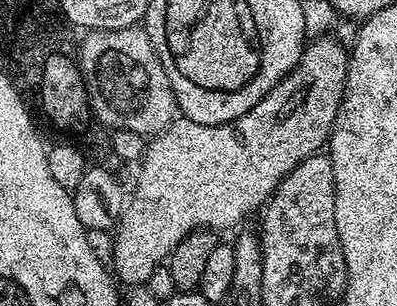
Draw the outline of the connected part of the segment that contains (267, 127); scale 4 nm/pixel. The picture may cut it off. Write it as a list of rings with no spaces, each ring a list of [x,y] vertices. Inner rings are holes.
[[[318,35],[313,38],[303,49],[300,59],[296,63],[296,67],[292,67],[292,71],[283,81],[276,87],[272,87],[272,91],[268,91],[268,95],[264,95],[264,99],[260,99],[260,103],[256,103],[256,107],[252,107],[252,111],[248,111],[244,115],[240,115],[234,121],[228,123],[220,123],[219,125],[201,125],[195,121],[185,119],[175,120],[173,125],[167,127],[163,133],[157,134],[147,144],[146,153],[142,156],[146,160],[146,173],[142,173],[142,181],[138,184],[138,201],[134,201],[134,205],[130,205],[130,213],[126,213],[126,221],[122,221],[122,227],[113,234],[112,237],[112,258],[114,257],[114,265],[112,269],[115,274],[128,281],[128,285],[132,287],[141,286],[143,283],[149,282],[152,271],[156,271],[169,258],[171,251],[176,247],[176,243],[180,243],[189,233],[197,233],[199,231],[219,231],[218,229],[230,229],[233,225],[238,225],[245,219],[249,213],[257,214],[259,210],[265,206],[272,194],[278,190],[278,184],[289,175],[290,172],[304,159],[315,156],[319,152],[318,149],[327,144],[330,140],[330,132],[334,130],[334,120],[338,114],[338,108],[342,102],[342,92],[346,86],[346,66],[348,64],[347,46],[342,46],[340,42],[333,41],[330,35]]]

